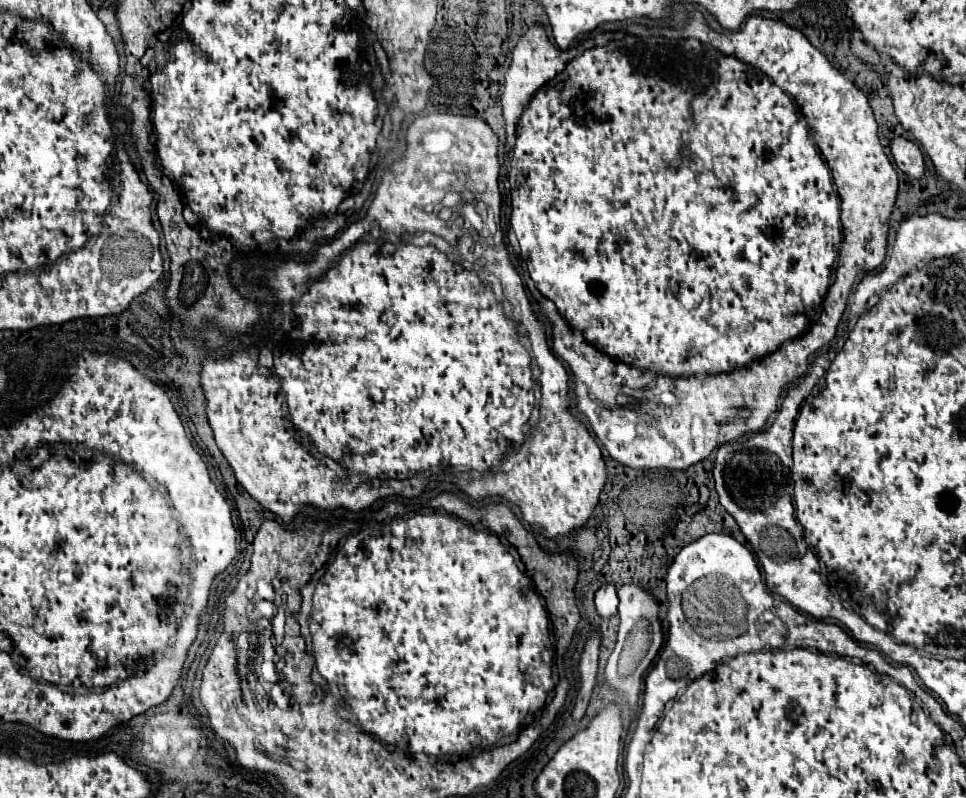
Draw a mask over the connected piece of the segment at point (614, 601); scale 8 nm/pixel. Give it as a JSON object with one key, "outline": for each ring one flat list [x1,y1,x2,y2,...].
{"outline":[[606,584,596,592,596,612,604,620,618,614,618,594,612,584]]}

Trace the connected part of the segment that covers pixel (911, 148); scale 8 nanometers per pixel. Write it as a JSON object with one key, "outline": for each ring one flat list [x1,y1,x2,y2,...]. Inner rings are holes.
{"outline":[[894,138,890,150,896,166,912,180,920,180,924,176,924,156,914,142,908,142,906,138]]}

